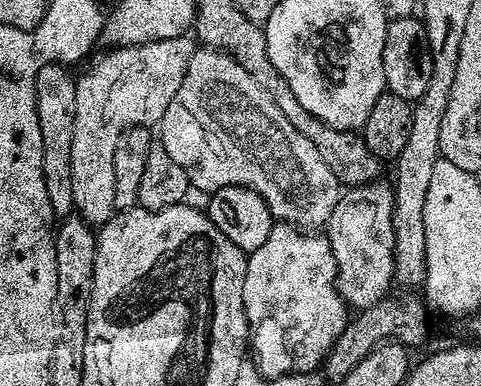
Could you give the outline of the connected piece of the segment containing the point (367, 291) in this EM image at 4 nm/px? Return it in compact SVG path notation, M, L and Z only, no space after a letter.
M376 179L341 193L324 225L338 267L338 293L351 309L361 310L383 299L394 280L394 190Z

